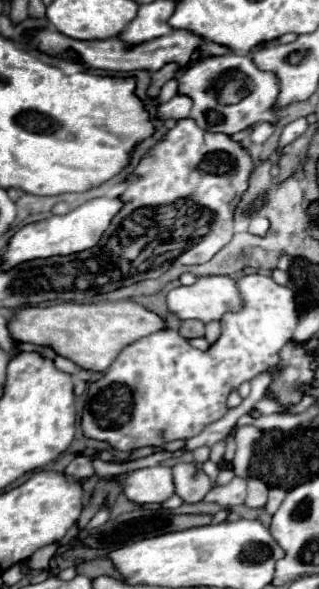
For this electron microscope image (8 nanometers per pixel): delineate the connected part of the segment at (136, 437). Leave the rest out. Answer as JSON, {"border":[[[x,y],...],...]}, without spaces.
{"border":[[[251,273],[237,279],[237,287],[243,305],[235,313],[221,317],[221,337],[209,351],[197,351],[183,343],[177,331],[161,329],[143,339],[129,343],[103,377],[89,385],[89,403],[81,417],[81,429],[87,439],[105,441],[115,451],[133,451],[139,447],[161,447],[163,443],[177,439],[191,439],[199,435],[209,423],[221,419],[227,413],[227,395],[241,383],[251,381],[255,375],[275,367],[281,347],[293,337],[293,331],[301,319],[297,311],[295,291],[291,287],[277,285],[269,275]]]}

